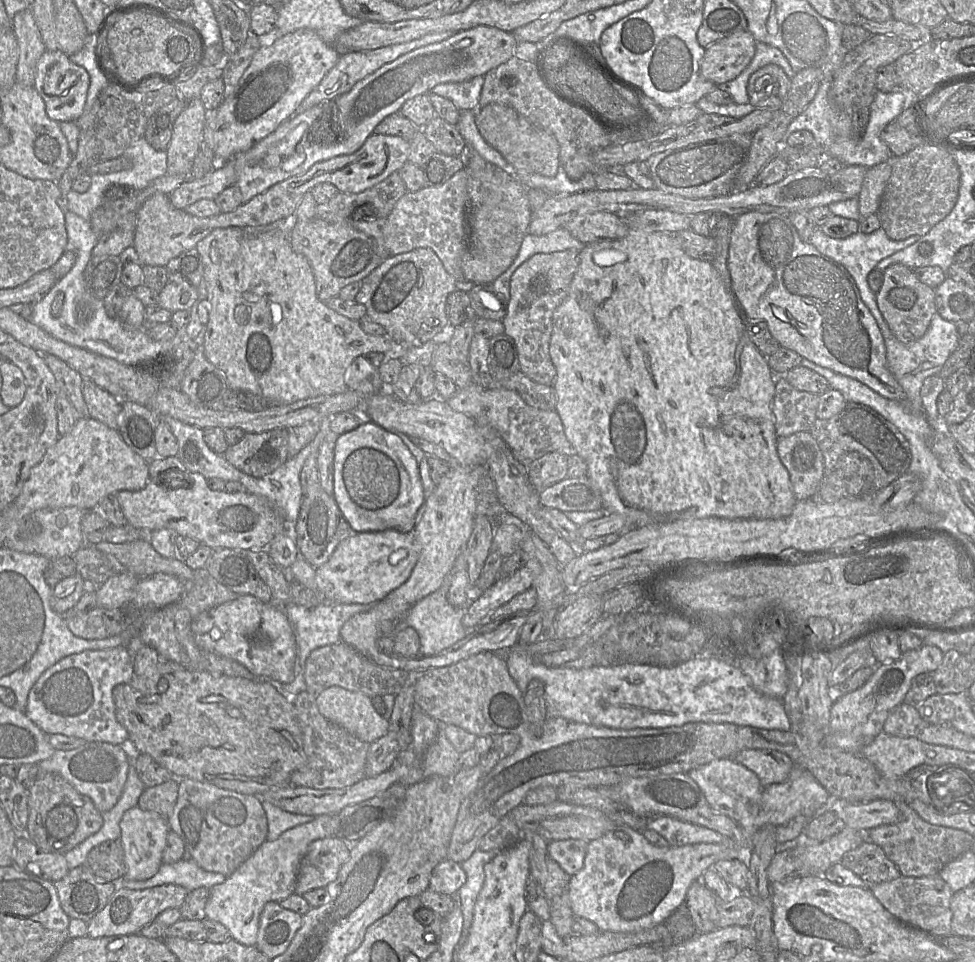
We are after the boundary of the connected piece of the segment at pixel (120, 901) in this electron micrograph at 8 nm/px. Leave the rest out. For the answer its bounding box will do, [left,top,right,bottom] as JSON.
[87,884,188,938]

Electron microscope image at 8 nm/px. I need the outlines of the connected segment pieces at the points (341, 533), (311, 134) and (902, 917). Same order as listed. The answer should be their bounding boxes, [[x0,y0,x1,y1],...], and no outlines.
[[292,487,353,568],[234,26,518,203],[870,873,953,937]]

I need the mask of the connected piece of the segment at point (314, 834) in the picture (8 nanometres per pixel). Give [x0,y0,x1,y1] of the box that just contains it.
[205,815,336,946]

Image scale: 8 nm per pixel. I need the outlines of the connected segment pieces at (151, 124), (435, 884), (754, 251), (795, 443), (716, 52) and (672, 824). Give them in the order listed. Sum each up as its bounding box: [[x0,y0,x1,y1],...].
[[144,97,187,152],[428,859,466,896],[728,211,904,399],[777,431,825,501],[701,30,756,86],[647,816,723,847]]

